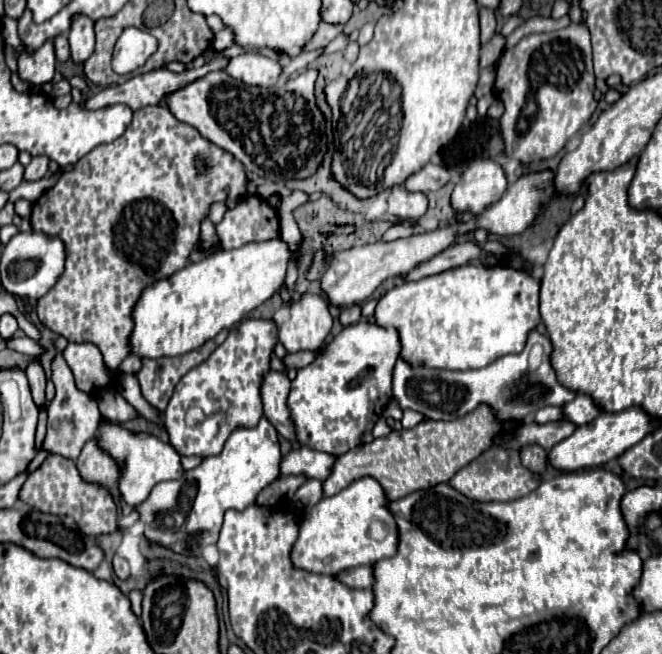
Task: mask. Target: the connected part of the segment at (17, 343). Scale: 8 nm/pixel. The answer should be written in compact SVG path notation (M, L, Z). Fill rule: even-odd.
M11 337L11 339L5 341L5 345L7 345L7 349L15 349L15 351L31 355L31 357L41 355L41 351L43 351L41 345L33 339L29 339L29 337Z

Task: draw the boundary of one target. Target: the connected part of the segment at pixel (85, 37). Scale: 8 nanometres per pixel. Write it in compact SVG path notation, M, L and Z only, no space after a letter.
M75 17L69 31L69 43L71 43L73 63L85 63L91 57L95 47L93 21L87 17Z

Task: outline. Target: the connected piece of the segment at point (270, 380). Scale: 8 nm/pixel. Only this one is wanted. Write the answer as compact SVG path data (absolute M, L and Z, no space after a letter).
M273 371L265 375L265 381L261 383L261 399L263 399L263 415L269 419L269 423L289 441L295 441L295 429L289 419L287 409L287 395L289 395L291 381L283 371Z

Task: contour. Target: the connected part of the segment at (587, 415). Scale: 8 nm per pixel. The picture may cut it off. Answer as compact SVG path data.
M577 393L573 401L563 405L563 419L571 421L575 425L585 425L585 423L593 421L597 415L599 415L599 409L595 407L593 399L583 393Z

